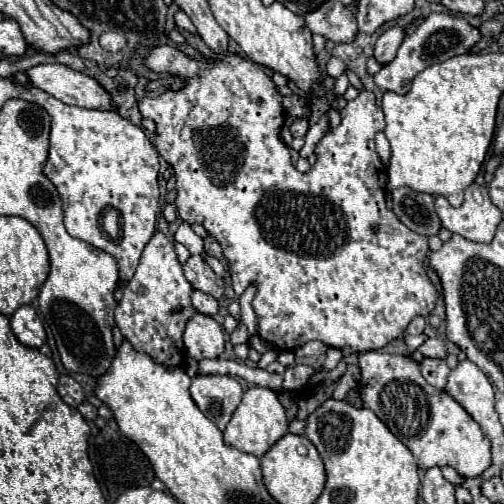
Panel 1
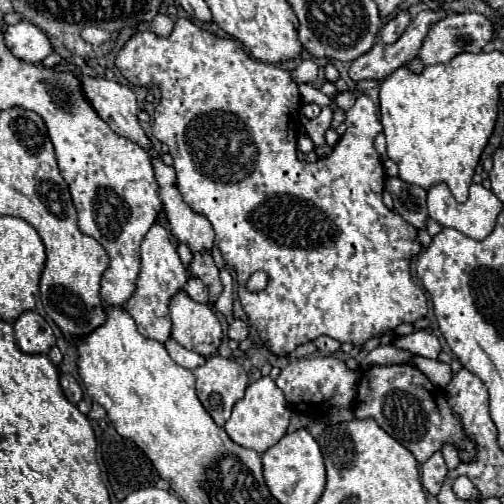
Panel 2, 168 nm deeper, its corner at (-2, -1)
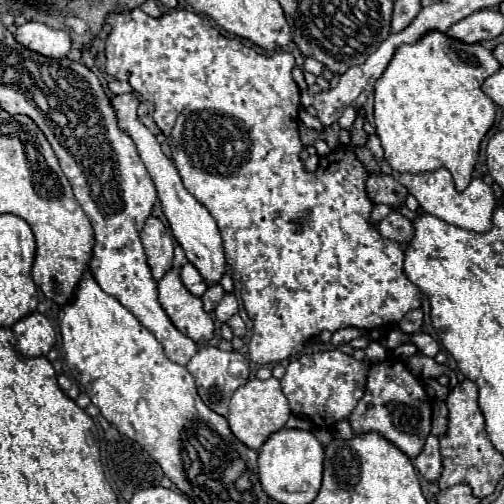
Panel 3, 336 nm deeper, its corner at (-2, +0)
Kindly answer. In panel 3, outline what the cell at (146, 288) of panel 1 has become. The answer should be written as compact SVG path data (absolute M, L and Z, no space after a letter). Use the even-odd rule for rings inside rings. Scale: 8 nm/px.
M150 216L140 232L140 238L148 256L148 266L152 270L152 276L158 282L172 268L172 260L174 260L172 234L158 218Z

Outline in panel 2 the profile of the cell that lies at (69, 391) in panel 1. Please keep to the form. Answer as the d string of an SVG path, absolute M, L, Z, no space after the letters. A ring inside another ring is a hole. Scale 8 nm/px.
M60 375L60 385L62 385L62 391L64 391L64 395L70 403L74 403L74 405L80 403L82 389L80 389L78 381L72 375Z

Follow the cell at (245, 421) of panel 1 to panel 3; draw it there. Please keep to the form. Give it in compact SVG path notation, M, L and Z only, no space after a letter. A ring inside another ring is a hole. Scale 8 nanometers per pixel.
M252 378L248 380L244 386L240 386L232 400L230 400L230 414L228 414L228 424L230 424L230 430L232 434L242 442L246 444L248 448L252 450L260 450L260 446L268 440L268 436L272 436L274 432L282 430L286 420L290 418L290 406L288 406L288 400L286 396L282 394L282 388L280 388L280 382L276 378L270 378L270 380L258 380L258 378Z

